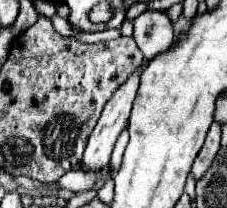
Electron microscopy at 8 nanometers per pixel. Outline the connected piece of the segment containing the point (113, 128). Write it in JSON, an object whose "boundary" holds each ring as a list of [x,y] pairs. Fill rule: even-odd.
{"boundary":[[[144,66],[138,68],[128,78],[128,82],[122,84],[114,92],[112,100],[104,106],[102,116],[88,138],[84,156],[80,160],[80,168],[84,172],[100,172],[102,168],[106,168],[110,164],[110,154],[112,154],[114,142],[116,142],[118,134],[128,126],[128,116],[130,116],[132,102],[138,92],[138,82],[140,82],[142,70],[144,70]]]}

